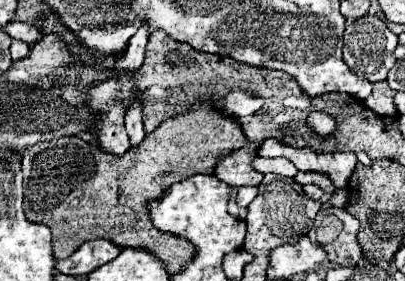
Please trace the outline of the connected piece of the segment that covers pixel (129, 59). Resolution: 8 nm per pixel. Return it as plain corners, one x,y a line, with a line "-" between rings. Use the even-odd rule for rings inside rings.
142,22
140,30
134,34
134,38
130,40
130,46
124,54
124,58
120,58
116,64
112,64
110,68
116,70
116,72
126,72
126,74
132,74
136,72
142,62
144,62
144,50
146,50
146,44
148,44
148,24

